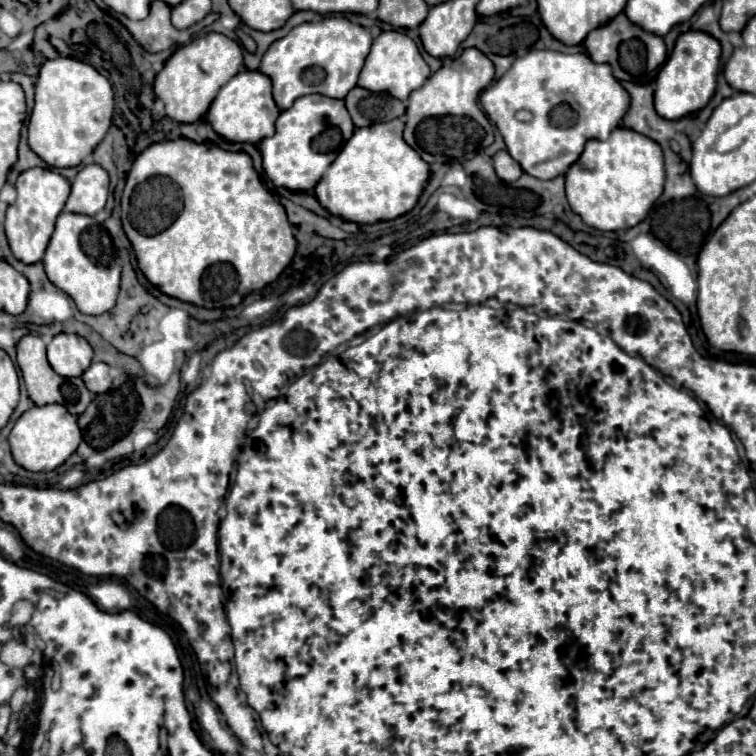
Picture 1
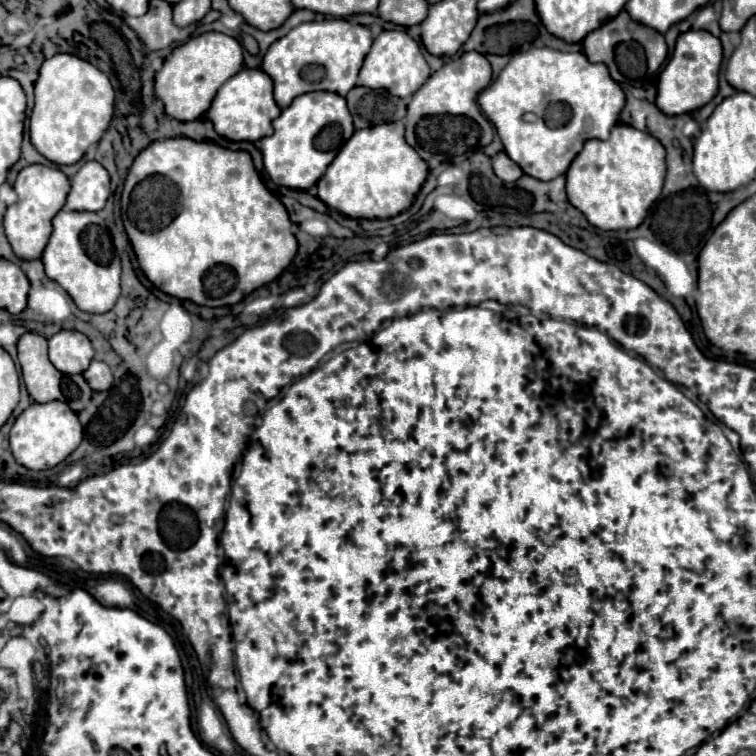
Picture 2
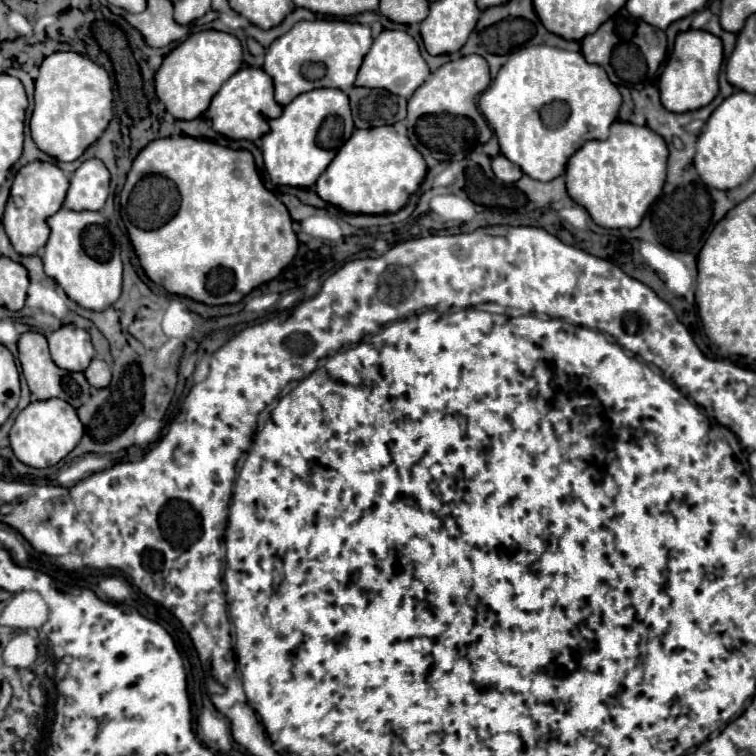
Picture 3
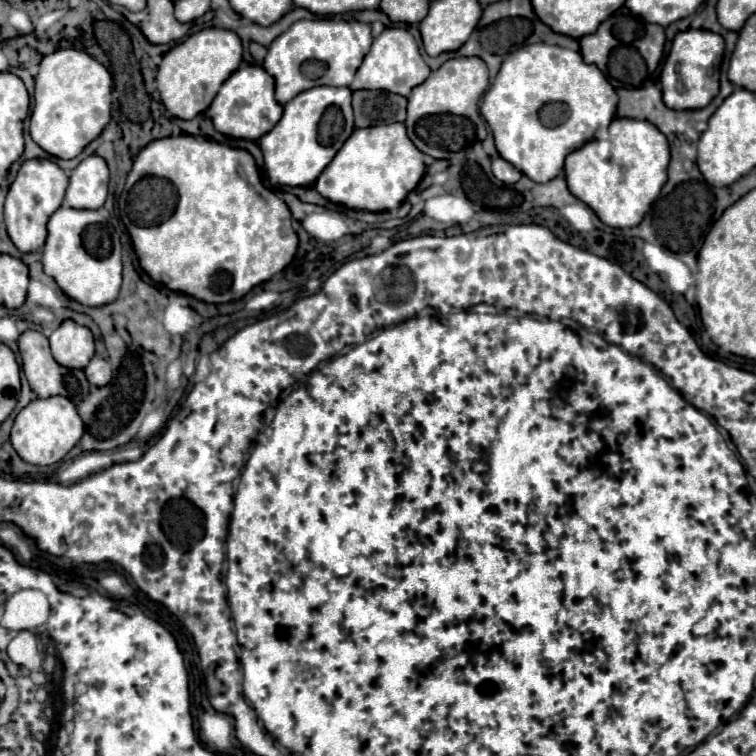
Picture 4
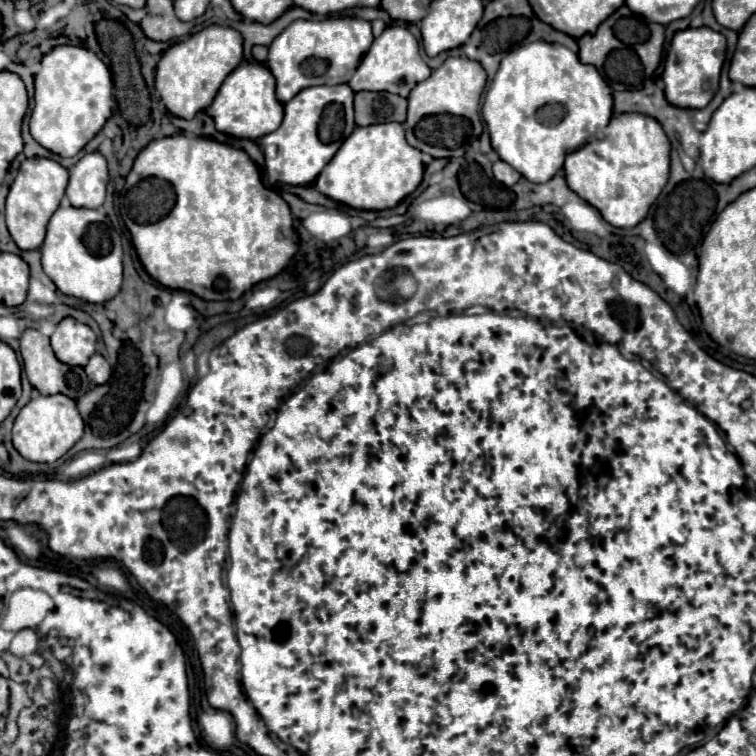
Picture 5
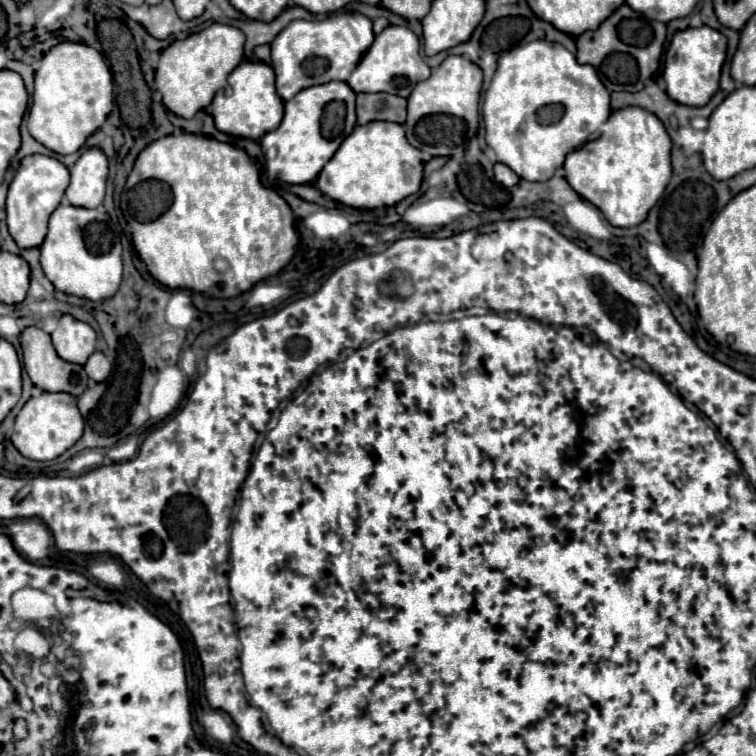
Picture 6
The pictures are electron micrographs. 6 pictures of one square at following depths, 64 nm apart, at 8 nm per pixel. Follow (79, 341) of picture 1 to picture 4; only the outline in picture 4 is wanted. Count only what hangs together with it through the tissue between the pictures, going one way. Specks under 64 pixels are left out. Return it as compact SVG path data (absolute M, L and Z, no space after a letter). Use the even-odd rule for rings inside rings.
M64 320L50 336L52 356L60 366L86 368L94 356L94 336L90 328Z

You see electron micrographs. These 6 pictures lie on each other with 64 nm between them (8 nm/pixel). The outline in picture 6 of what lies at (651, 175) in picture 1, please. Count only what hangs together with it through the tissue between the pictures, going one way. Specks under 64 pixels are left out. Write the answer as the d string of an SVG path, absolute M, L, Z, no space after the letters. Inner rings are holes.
M626 106L612 112L602 130L606 134L586 142L582 148L572 150L566 156L566 180L582 198L592 196L592 200L596 200L594 206L600 208L612 226L630 228L646 220L648 212L654 208L668 186L672 176L672 140L666 134L662 120L640 106ZM614 132L626 132L626 142L620 144L620 138Z

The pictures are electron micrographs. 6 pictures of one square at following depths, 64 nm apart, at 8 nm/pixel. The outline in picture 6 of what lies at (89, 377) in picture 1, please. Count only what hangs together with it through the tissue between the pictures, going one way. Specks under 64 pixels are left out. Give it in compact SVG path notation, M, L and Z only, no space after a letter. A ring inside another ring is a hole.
M94 352L94 354L88 358L88 362L84 364L84 370L86 370L86 374L88 374L92 380L102 382L102 380L106 380L108 374L110 374L110 362L106 360L106 356L104 356L102 352Z

